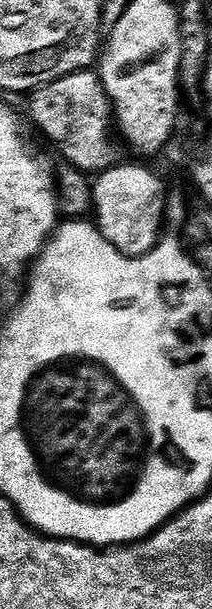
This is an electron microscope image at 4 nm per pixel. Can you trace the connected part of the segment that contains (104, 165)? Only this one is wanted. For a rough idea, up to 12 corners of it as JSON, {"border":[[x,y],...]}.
{"border":[[80,69],[28,94],[29,117],[72,168],[122,164],[113,104]]}

